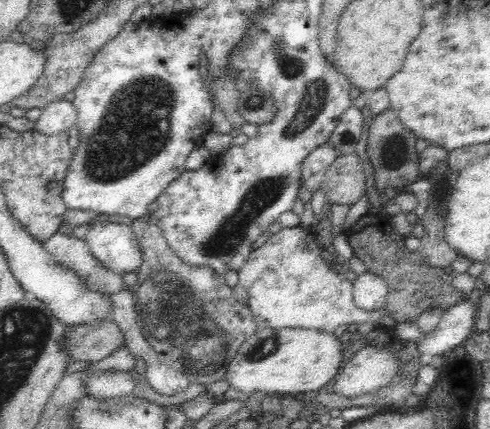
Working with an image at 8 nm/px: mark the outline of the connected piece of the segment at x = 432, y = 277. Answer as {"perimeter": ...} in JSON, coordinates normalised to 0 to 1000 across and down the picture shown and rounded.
{"perimeter":[[[749,494],[704,543],[720,592],[747,618],[747,632],[788,655],[792,685],[782,718],[796,753],[845,753],[867,723],[910,723],[935,702],[949,699],[947,683],[927,671],[922,646],[906,625],[886,622],[867,611],[855,585],[833,585],[827,576],[827,550],[808,543],[796,515],[798,510],[780,497]]]}

